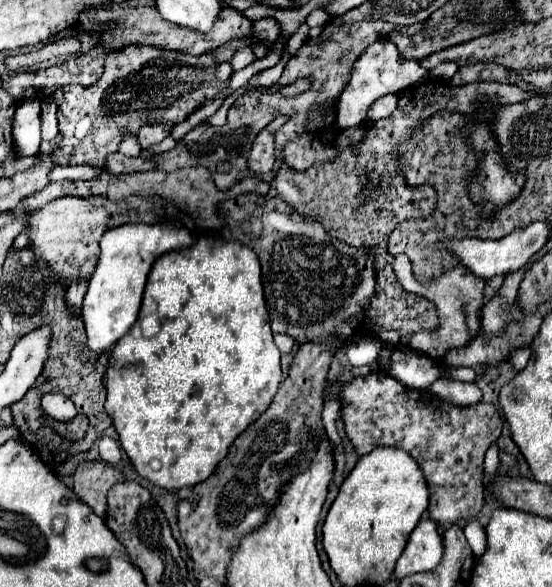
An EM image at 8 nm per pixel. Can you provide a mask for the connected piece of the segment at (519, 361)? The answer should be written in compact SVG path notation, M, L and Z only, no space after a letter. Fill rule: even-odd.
M526 347L526 349L520 349L520 351L514 351L514 353L510 355L510 361L512 361L512 365L514 365L516 369L524 369L529 359L530 349L528 349L528 347Z

